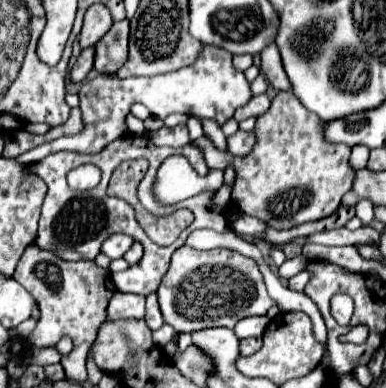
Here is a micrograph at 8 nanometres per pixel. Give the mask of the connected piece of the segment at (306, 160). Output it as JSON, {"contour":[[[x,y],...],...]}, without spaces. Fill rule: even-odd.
{"contour":[[[279,92],[269,110],[257,118],[257,144],[245,158],[219,152],[209,138],[201,136],[193,144],[203,148],[209,168],[231,164],[237,172],[231,200],[241,212],[267,222],[271,228],[289,230],[303,222],[327,218],[337,212],[341,198],[351,190],[355,170],[349,164],[351,148],[323,138],[323,120],[311,114],[293,92]]]}

